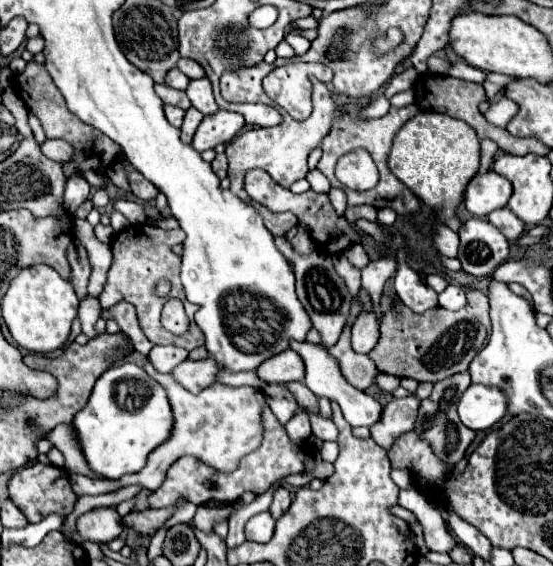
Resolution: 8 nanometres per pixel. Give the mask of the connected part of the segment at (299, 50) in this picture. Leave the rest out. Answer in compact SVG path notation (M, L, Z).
M295 31L287 33L287 35L285 35L285 41L295 49L295 55L307 53L307 49L309 49L309 45L311 45L303 35L299 35L299 33L295 33Z

